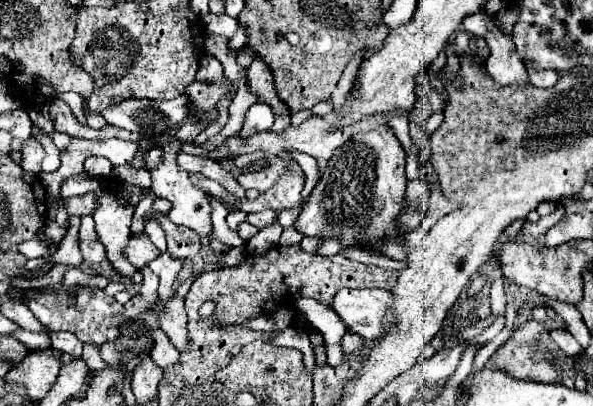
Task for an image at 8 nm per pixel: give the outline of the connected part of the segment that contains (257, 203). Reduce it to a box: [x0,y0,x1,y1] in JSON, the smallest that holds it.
[239,152,303,212]

